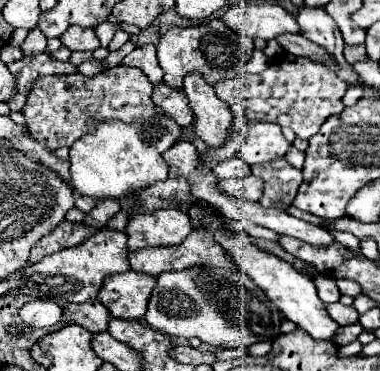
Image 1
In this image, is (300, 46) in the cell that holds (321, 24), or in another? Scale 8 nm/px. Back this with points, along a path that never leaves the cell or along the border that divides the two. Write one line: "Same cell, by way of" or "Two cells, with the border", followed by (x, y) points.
Two cells, with the border (301, 34), (310, 41), (321, 45), (324, 49), (329, 50), (337, 58), (337, 62), (342, 66), (342, 70), (338, 74)

